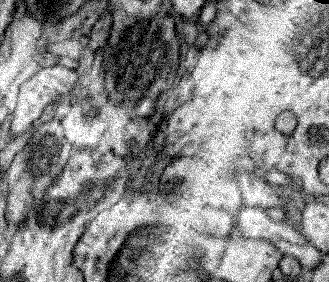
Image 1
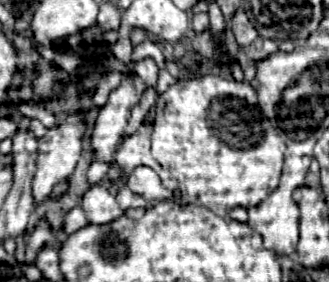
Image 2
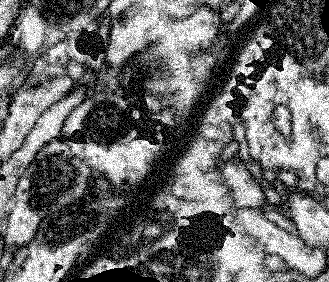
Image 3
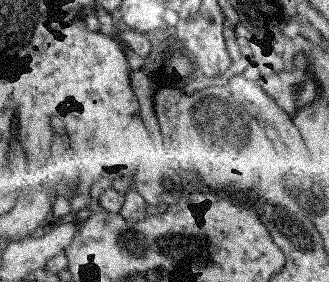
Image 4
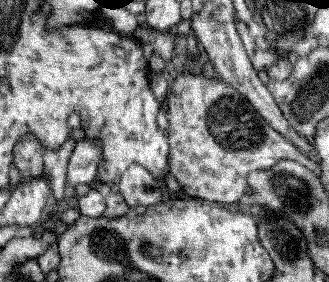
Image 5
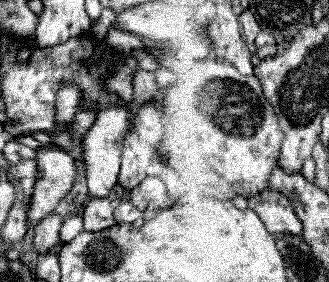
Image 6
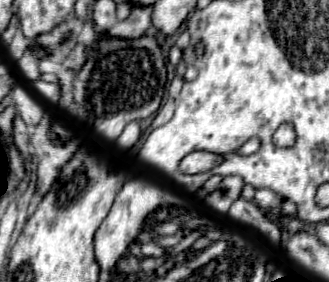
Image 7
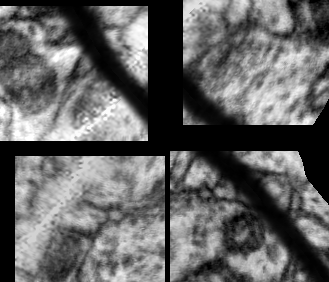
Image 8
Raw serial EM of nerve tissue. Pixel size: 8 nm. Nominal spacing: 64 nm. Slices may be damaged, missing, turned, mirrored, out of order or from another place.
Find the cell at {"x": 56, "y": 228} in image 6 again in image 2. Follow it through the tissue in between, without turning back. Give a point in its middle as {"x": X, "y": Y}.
{"x": 42, "y": 232}

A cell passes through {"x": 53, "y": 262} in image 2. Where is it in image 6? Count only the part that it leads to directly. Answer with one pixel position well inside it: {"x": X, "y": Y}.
{"x": 49, "y": 269}

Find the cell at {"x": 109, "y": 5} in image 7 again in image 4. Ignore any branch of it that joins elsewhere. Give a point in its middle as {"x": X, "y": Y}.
{"x": 190, "y": 5}

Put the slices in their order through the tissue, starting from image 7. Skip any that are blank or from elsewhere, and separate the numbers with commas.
7, 1, 3, 4, 5, 8, 6, 2

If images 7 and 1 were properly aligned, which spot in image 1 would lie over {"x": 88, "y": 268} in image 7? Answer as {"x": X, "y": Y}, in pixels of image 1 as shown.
{"x": 75, "y": 271}

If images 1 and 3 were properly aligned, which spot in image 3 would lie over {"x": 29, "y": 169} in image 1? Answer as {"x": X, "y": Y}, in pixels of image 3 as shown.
{"x": 40, "y": 181}

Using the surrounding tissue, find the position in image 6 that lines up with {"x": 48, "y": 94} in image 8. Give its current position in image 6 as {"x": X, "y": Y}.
{"x": 286, "y": 98}

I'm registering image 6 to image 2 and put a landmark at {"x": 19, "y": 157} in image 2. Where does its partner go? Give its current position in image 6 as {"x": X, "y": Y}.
{"x": 17, "y": 164}

